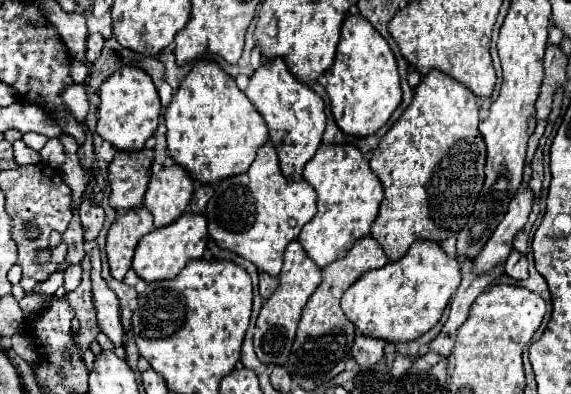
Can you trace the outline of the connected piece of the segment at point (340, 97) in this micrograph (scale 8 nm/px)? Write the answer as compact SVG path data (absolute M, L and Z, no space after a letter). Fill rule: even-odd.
M346 16L340 32L336 58L332 68L326 72L326 80L332 116L338 128L350 136L376 134L402 102L396 58L386 40L362 16Z

